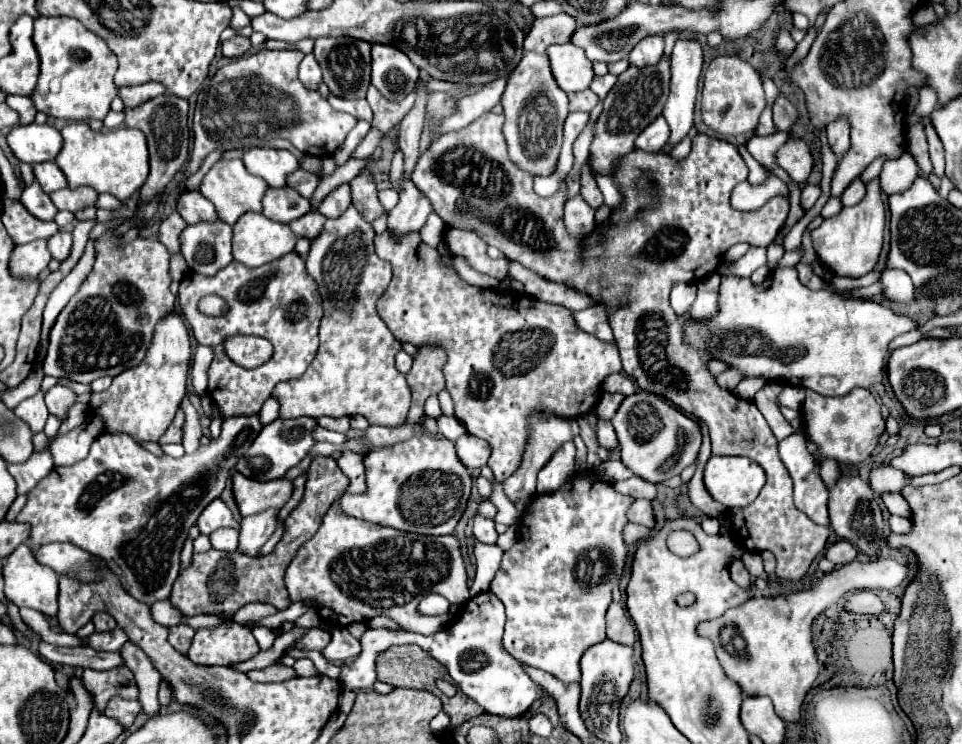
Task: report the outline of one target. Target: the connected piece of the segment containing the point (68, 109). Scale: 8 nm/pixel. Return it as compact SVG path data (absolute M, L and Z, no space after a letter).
M37 17L35 19L35 33L33 43L39 53L39 83L35 91L29 95L35 109L43 111L57 119L69 119L69 121L91 121L91 119L105 119L109 113L109 105L117 95L117 87L113 83L113 75L117 71L117 57L109 51L107 43L95 35L93 31L81 27L77 19L71 17Z

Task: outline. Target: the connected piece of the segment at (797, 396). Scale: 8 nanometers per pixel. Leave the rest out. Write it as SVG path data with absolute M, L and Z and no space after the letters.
M785 385L783 393L779 395L779 405L785 405L790 409L799 411L805 399L805 387L797 385Z

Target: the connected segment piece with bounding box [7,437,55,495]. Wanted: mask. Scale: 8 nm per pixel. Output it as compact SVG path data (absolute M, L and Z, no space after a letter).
M55 437L49 439L47 447L43 451L35 451L23 465L9 465L13 479L17 481L17 493L27 495L51 469L53 469L53 457L51 457L51 443Z

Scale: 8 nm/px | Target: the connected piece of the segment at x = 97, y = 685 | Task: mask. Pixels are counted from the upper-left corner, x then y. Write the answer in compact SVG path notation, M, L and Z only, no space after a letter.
M126 666L115 667L113 671L83 671L83 685L93 695L97 711L105 711L109 697L121 695L123 699L137 699L139 689L132 671Z

